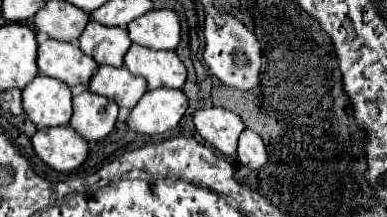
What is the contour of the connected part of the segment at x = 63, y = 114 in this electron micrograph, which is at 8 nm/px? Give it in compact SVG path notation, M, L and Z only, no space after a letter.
M39 74L23 88L23 110L39 128L65 126L71 120L71 88L57 78Z

